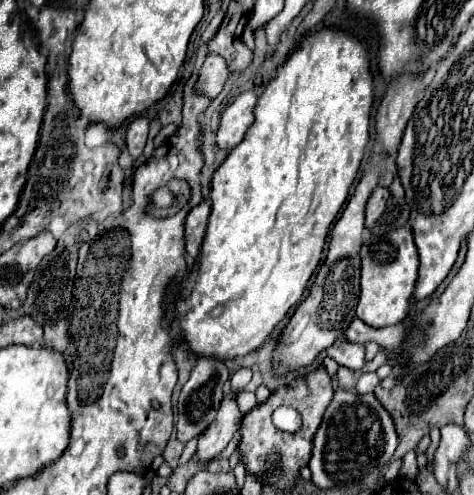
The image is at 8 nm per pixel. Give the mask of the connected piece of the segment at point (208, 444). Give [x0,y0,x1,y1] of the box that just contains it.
[196,390,242,462]

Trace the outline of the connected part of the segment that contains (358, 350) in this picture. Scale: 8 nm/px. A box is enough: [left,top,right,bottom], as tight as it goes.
[326,342,366,370]

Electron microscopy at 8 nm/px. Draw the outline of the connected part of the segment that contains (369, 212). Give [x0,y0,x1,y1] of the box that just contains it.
[366,186,390,228]

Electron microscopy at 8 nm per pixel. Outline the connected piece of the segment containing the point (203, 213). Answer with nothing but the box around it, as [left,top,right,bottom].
[186,200,210,260]

